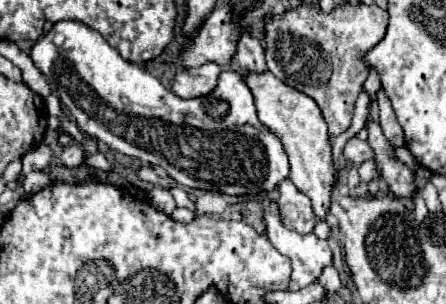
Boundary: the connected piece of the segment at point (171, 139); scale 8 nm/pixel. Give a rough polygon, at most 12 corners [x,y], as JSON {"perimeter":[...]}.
{"perimeter":[[98,31],[28,55],[88,137],[236,197],[290,173],[240,73],[180,99]]}

